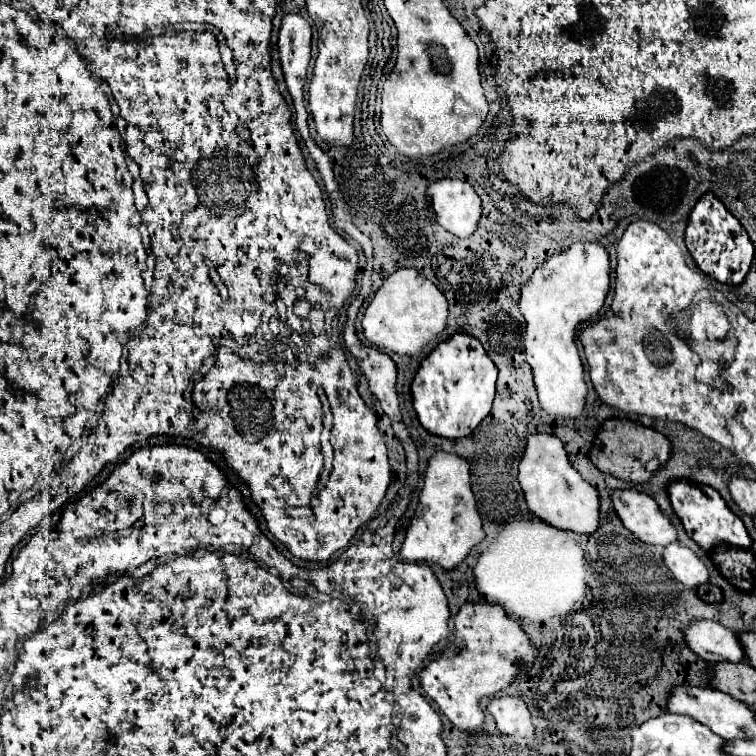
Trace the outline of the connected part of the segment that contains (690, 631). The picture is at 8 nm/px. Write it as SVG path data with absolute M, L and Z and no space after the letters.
M691 620L683 630L685 644L707 662L747 662L737 634L713 620Z

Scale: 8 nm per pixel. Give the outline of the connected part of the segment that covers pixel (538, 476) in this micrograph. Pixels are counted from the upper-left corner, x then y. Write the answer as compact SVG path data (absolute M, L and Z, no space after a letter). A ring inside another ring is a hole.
M553 434L527 436L527 446L519 460L519 484L525 494L529 510L547 524L561 530L573 530L579 534L591 534L599 528L597 492L569 464L567 452L557 436Z

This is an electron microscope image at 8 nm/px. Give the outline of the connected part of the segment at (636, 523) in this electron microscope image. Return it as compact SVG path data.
M635 488L611 490L611 502L625 528L639 540L659 546L667 546L677 540L675 526L667 516L663 516L657 502L649 494Z

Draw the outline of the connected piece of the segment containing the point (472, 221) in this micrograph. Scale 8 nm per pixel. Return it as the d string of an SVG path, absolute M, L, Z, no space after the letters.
M435 180L427 188L427 198L437 224L459 238L469 238L481 216L481 198L465 180Z

